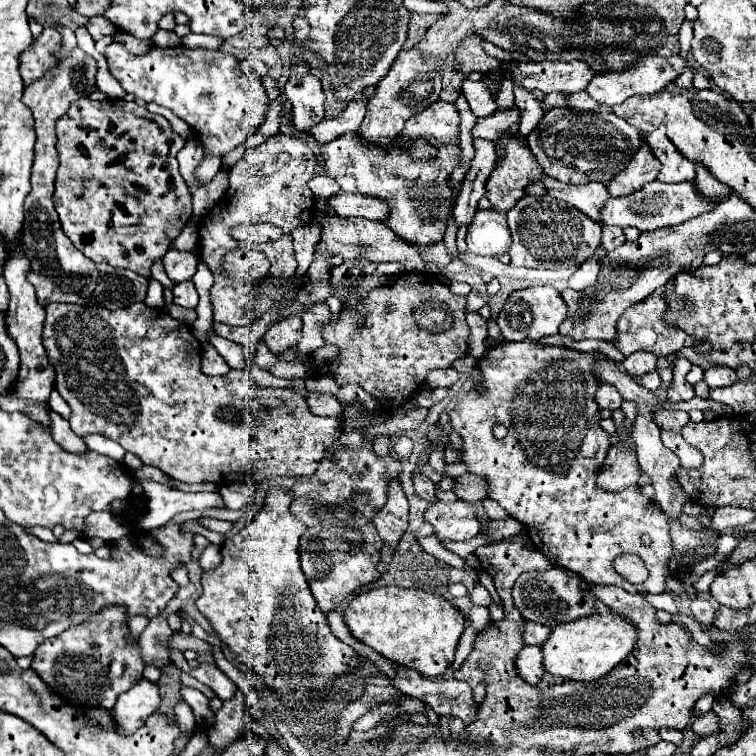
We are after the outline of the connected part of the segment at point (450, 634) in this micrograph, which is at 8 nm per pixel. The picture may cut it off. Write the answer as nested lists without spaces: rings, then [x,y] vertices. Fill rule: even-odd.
[[[384,586],[360,592],[346,606],[344,624],[358,642],[370,646],[384,658],[424,676],[442,676],[454,662],[454,650],[466,620],[452,602],[436,594]]]

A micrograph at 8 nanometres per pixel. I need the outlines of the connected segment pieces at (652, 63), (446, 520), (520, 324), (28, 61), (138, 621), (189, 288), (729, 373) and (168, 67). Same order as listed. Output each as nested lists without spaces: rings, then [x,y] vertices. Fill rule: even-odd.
[[[646,56],[636,66],[624,72],[596,74],[586,86],[592,100],[604,106],[616,106],[636,94],[656,94],[668,82],[676,78],[676,72],[662,56]]]
[[[464,500],[452,504],[436,502],[424,512],[424,520],[434,526],[434,534],[440,540],[470,540],[480,532],[476,506]]]
[[[536,286],[536,288],[526,288],[526,290],[514,292],[506,300],[496,322],[500,326],[502,336],[508,342],[522,342],[522,340],[540,340],[544,336],[558,334],[558,326],[566,318],[568,318],[568,310],[566,310],[566,304],[564,304],[560,292],[552,286]]]
[[[44,28],[42,36],[22,54],[20,60],[20,74],[24,78],[24,84],[30,84],[44,76],[52,66],[56,66],[56,58],[52,56],[52,50],[60,48],[60,32],[54,28]]]
[[[144,615],[130,616],[128,618],[130,637],[139,640],[140,634],[146,628],[149,621],[150,619]]]
[[[180,282],[174,286],[174,304],[192,310],[198,306],[198,292],[192,282]]]
[[[712,366],[704,371],[704,380],[709,388],[722,388],[734,384],[738,378],[736,372],[726,366]]]
[[[112,42],[106,60],[112,76],[126,92],[144,102],[156,102],[170,108],[178,118],[190,124],[190,128],[202,134],[198,140],[204,144],[206,154],[226,156],[258,130],[268,110],[268,98],[260,78],[244,74],[238,68],[238,60],[220,50],[152,46],[150,54],[134,56],[126,46]]]

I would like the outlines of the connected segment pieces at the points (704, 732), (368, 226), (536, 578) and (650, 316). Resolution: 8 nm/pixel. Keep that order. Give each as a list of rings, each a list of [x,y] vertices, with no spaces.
[[[706,712],[702,716],[696,716],[694,722],[692,722],[692,730],[698,734],[698,736],[710,736],[714,732],[718,732],[718,716],[714,712]]]
[[[318,216],[316,218],[322,224],[322,238],[316,246],[314,262],[308,268],[305,275],[305,282],[326,280],[328,278],[328,254],[340,254],[344,258],[366,258],[370,262],[402,262],[406,270],[424,270],[424,260],[420,258],[418,250],[410,246],[408,242],[402,242],[384,222],[370,222],[364,218],[326,218]]]
[[[550,566],[542,572],[524,572],[512,586],[514,606],[520,610],[522,618],[528,622],[538,622],[542,626],[554,628],[564,622],[572,622],[596,612],[596,599],[591,591],[584,592],[576,574]]]
[[[670,278],[666,282],[666,286],[658,288],[654,294],[650,294],[644,302],[640,302],[638,306],[630,306],[622,318],[618,320],[618,340],[614,342],[614,346],[624,354],[632,354],[632,352],[638,352],[638,350],[646,350],[646,352],[654,352],[656,356],[668,356],[684,346],[692,346],[696,352],[700,354],[710,354],[712,346],[708,342],[700,342],[696,340],[694,336],[690,336],[682,330],[678,330],[676,326],[670,326],[666,320],[664,320],[664,312],[666,312],[666,304],[664,304],[664,294],[670,294],[674,290],[674,278]]]

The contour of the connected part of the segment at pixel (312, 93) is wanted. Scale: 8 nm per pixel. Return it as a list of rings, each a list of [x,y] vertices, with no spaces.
[[[294,62],[292,78],[284,86],[286,98],[292,102],[292,124],[298,132],[310,134],[310,130],[324,118],[324,92],[320,80],[308,74],[304,62]]]

